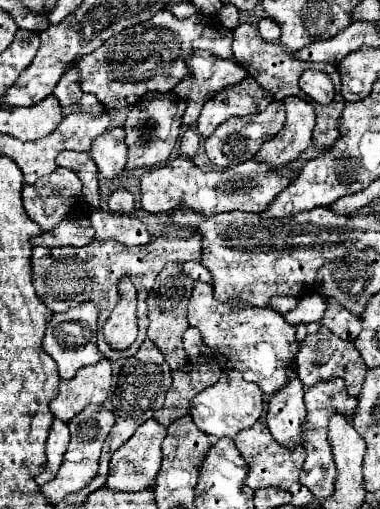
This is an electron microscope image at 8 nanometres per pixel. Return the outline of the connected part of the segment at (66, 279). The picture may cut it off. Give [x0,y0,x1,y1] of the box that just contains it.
[33,235,201,361]

